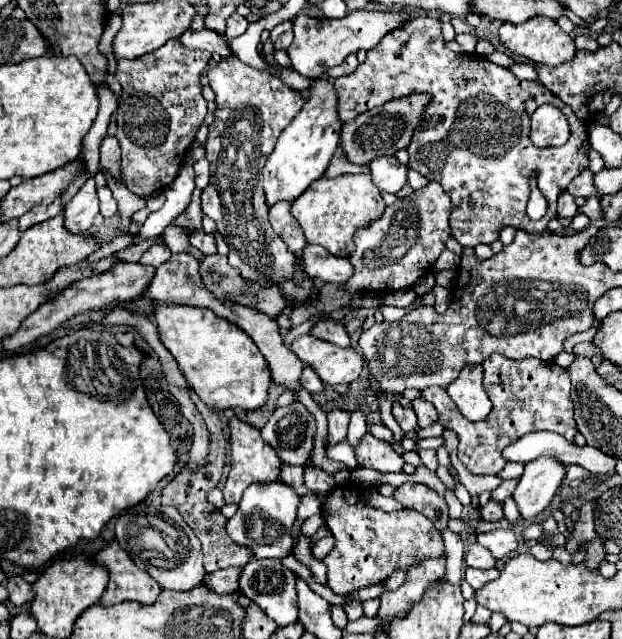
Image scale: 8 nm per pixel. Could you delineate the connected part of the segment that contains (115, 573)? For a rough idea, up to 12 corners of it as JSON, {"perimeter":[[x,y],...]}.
{"perimeter":[[118,546],[94,560],[110,568],[102,606],[154,604],[160,584]]}

